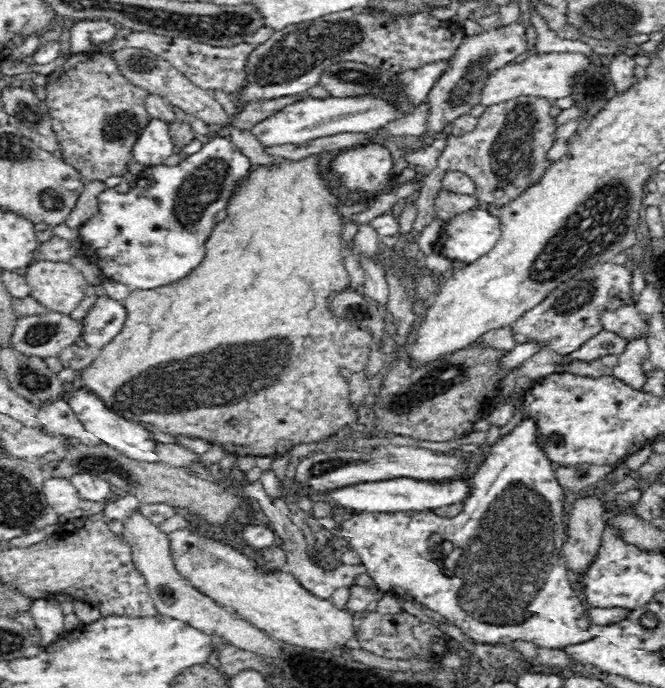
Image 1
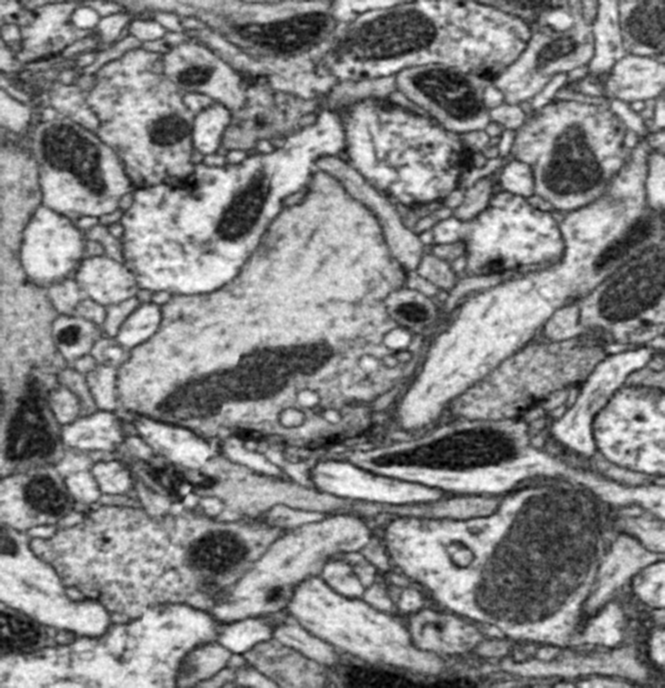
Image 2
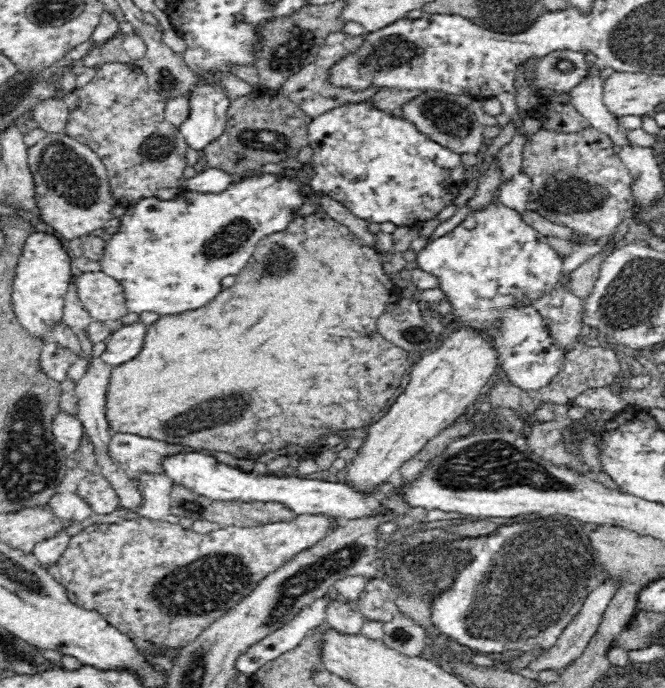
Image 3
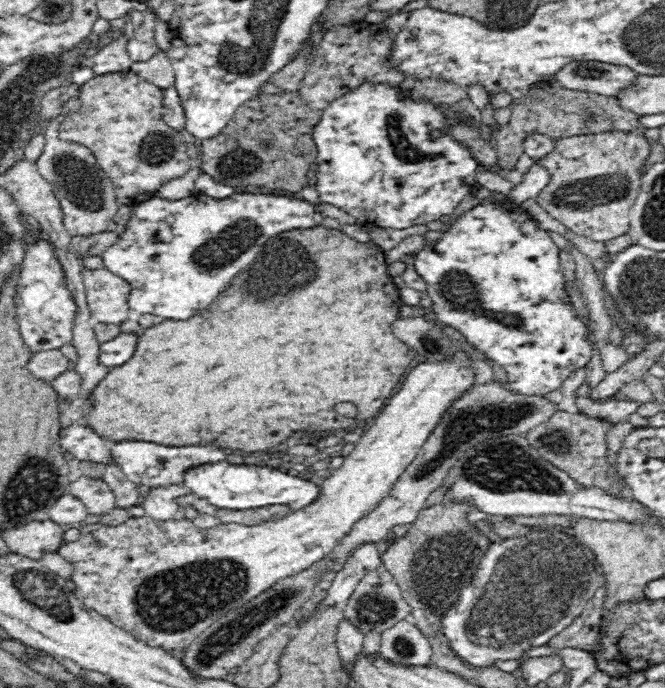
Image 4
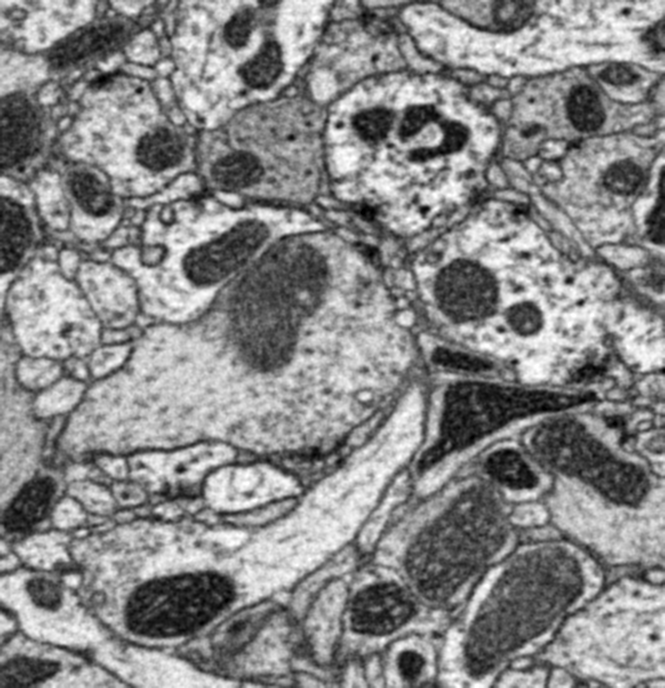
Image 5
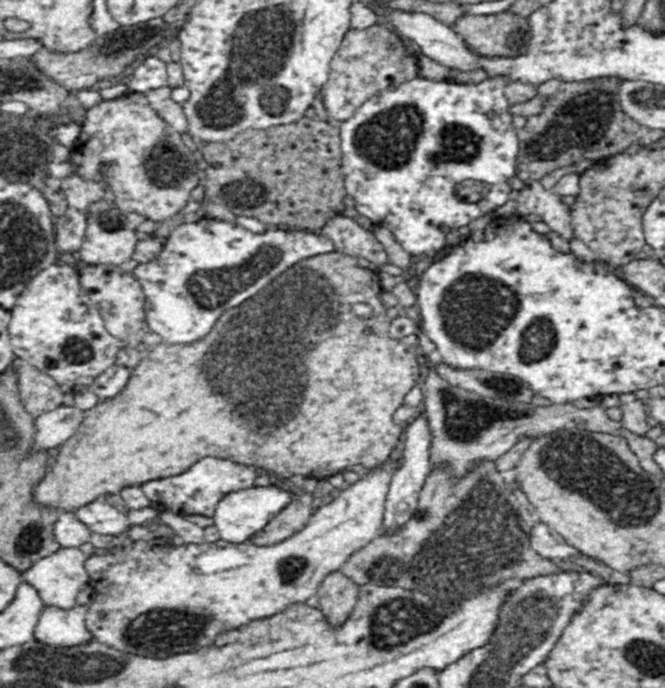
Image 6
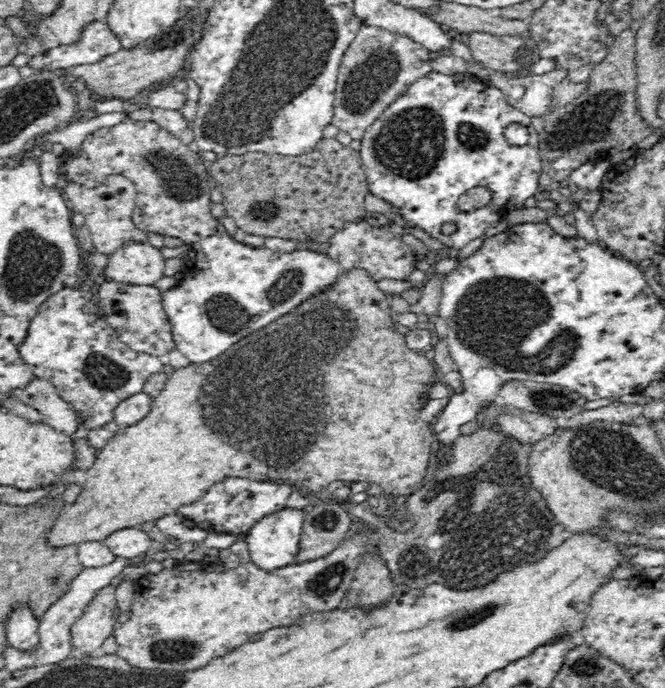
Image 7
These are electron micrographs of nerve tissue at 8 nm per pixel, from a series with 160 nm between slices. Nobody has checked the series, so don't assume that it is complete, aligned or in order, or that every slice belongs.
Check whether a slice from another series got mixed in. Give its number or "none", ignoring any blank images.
none

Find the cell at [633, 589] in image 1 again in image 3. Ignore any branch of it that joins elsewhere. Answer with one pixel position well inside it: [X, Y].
[662, 595]

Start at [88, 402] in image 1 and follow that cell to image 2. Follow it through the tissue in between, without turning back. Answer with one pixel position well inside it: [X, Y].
[181, 446]

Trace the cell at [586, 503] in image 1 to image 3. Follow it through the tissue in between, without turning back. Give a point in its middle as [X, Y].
[570, 645]

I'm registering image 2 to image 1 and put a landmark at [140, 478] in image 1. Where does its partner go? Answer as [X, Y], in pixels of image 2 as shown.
[164, 473]

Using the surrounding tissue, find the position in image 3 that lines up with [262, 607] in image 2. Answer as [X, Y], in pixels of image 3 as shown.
[255, 632]

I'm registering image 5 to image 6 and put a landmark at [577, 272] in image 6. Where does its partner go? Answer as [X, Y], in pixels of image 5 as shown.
[571, 253]

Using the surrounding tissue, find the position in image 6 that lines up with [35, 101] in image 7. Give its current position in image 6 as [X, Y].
[27, 76]

